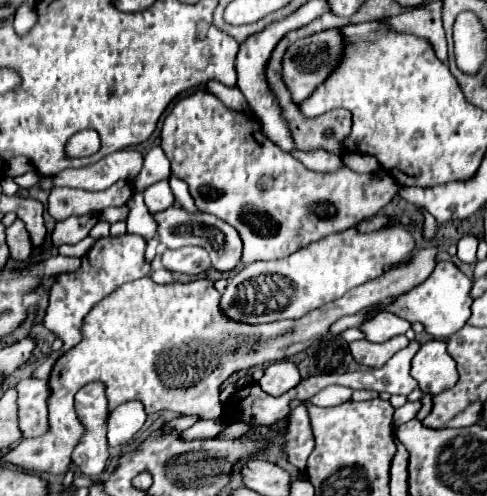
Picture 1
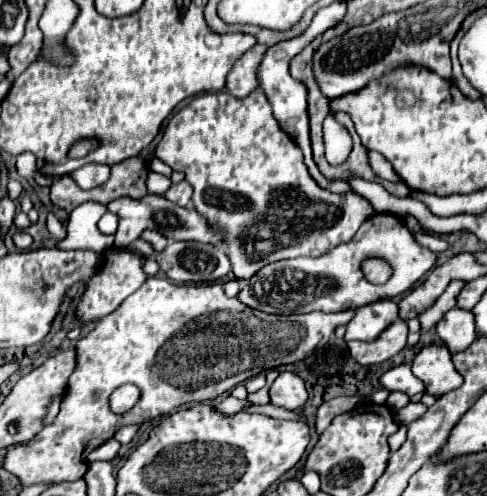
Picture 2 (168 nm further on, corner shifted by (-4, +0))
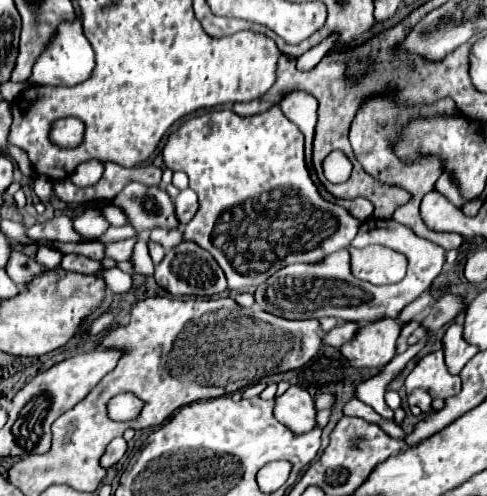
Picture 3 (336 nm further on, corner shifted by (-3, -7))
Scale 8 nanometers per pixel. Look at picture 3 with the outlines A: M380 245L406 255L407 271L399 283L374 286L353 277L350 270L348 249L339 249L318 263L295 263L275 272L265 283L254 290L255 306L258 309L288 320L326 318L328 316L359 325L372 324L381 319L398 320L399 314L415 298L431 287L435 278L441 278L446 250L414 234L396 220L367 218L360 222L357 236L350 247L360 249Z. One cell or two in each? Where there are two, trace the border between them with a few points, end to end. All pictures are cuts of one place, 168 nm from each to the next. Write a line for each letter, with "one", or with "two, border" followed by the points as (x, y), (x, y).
A: one

